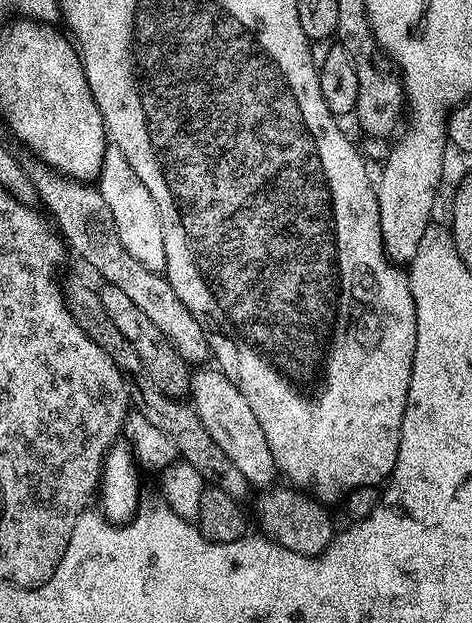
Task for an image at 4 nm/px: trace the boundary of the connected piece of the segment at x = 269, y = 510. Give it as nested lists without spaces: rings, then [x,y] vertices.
[[[268,487],[257,492],[260,493],[256,497],[256,521],[260,524],[259,532],[295,553],[302,553],[307,557],[320,556],[332,544],[334,528],[332,529],[331,515],[315,501],[315,496],[299,488],[276,488]]]

